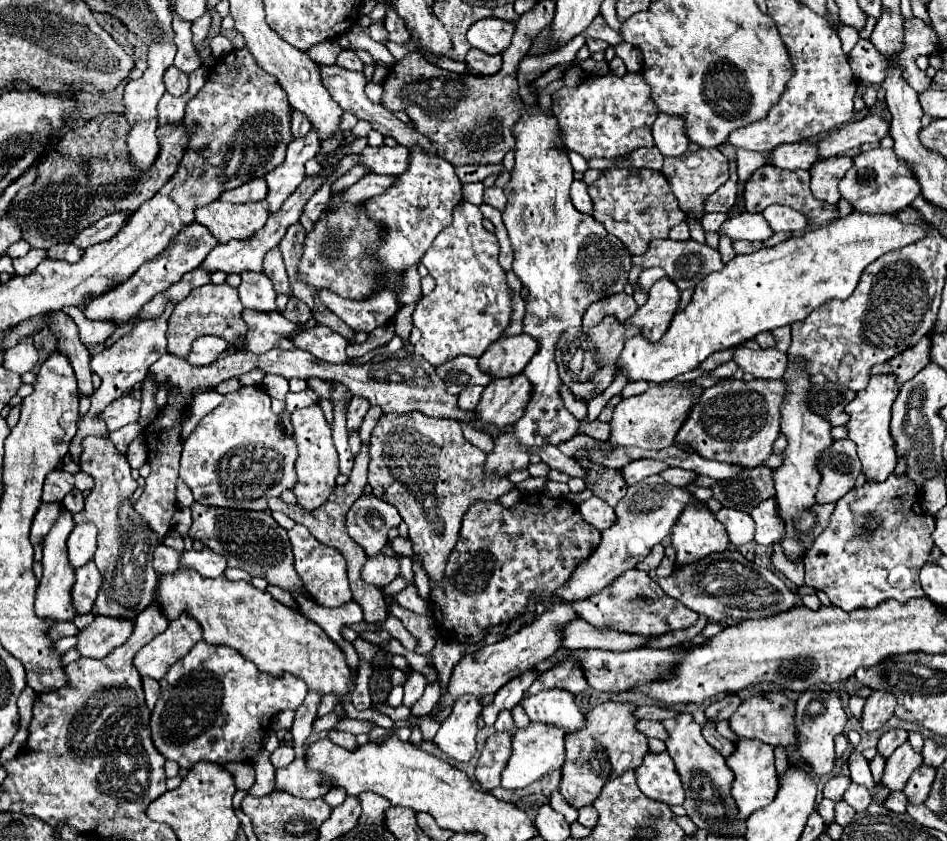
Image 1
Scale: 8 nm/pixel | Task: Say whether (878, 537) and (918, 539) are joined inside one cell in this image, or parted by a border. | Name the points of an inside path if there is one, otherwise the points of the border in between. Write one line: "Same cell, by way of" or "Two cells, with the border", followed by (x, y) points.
Same cell, by way of (883, 543), (906, 547)

